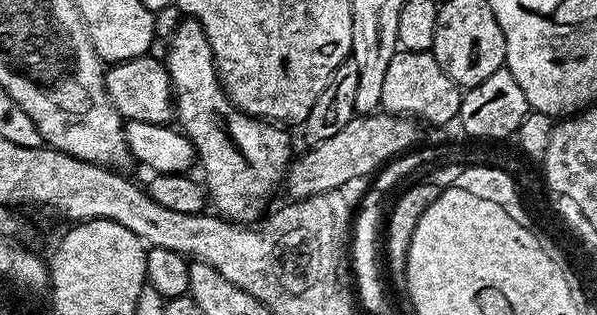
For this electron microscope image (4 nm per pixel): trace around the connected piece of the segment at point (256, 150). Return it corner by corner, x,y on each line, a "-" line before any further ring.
181,18
173,37
169,36
167,41
168,52
163,63
169,72
175,97
175,120
180,131
193,143
199,168
201,164
205,171
203,183
208,199
224,219
252,225
262,219
261,211
282,183
294,155
289,136
284,132
286,129
268,120
248,116
231,103
217,77
213,51
199,21

